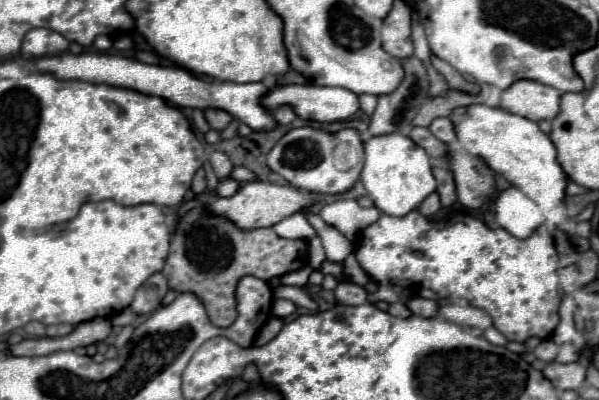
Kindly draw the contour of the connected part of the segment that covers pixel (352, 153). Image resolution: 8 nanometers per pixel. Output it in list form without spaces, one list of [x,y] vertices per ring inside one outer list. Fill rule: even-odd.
[[[295,128],[271,148],[267,166],[299,190],[311,194],[343,194],[359,180],[363,160],[363,138],[355,128],[343,128],[335,134],[315,128]]]

